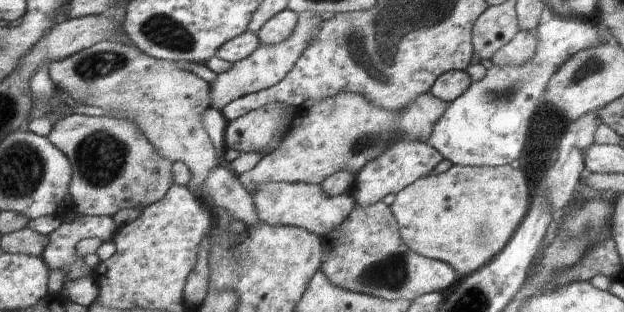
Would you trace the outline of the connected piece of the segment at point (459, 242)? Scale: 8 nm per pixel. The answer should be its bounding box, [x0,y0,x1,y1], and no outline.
[390,165,531,278]

